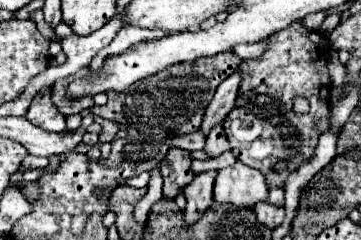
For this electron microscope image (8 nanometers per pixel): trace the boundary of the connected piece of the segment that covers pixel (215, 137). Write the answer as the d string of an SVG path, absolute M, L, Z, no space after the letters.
M219 122L209 134L207 134L207 144L203 148L211 158L223 154L225 150L229 150L229 140L225 136L225 130L223 130L223 122Z

